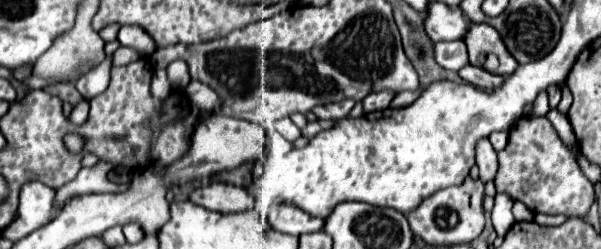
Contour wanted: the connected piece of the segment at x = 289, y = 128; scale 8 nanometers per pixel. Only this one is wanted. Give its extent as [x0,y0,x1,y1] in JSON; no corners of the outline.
[276,118,302,142]

